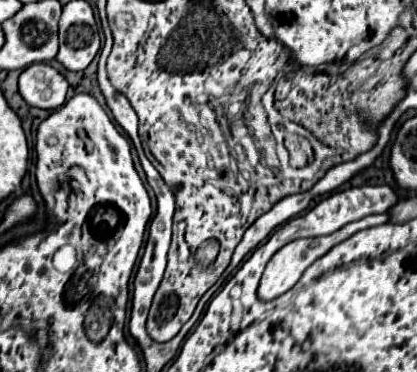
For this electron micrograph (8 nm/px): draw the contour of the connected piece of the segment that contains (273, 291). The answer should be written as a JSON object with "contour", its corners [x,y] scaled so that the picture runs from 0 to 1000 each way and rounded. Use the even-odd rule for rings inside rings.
{"contour":[[[892,575],[892,581],[878,581],[868,591],[854,591],[854,597],[839,597],[830,602],[825,613],[787,629],[787,634],[763,634],[763,640],[719,640],[719,645],[700,645],[691,651],[686,661],[676,661],[657,688],[652,699],[638,710],[638,726],[633,726],[633,742],[624,753],[624,769],[619,769],[619,801],[624,806],[652,806],[652,801],[667,801],[671,790],[691,785],[710,758],[715,747],[729,737],[729,726],[758,704],[767,688],[777,688],[796,661],[815,656],[820,645],[839,640],[844,629],[854,629],[859,618],[873,618],[873,613],[892,613],[892,608],[906,608],[906,602],[926,602],[935,591],[935,575]]]}

